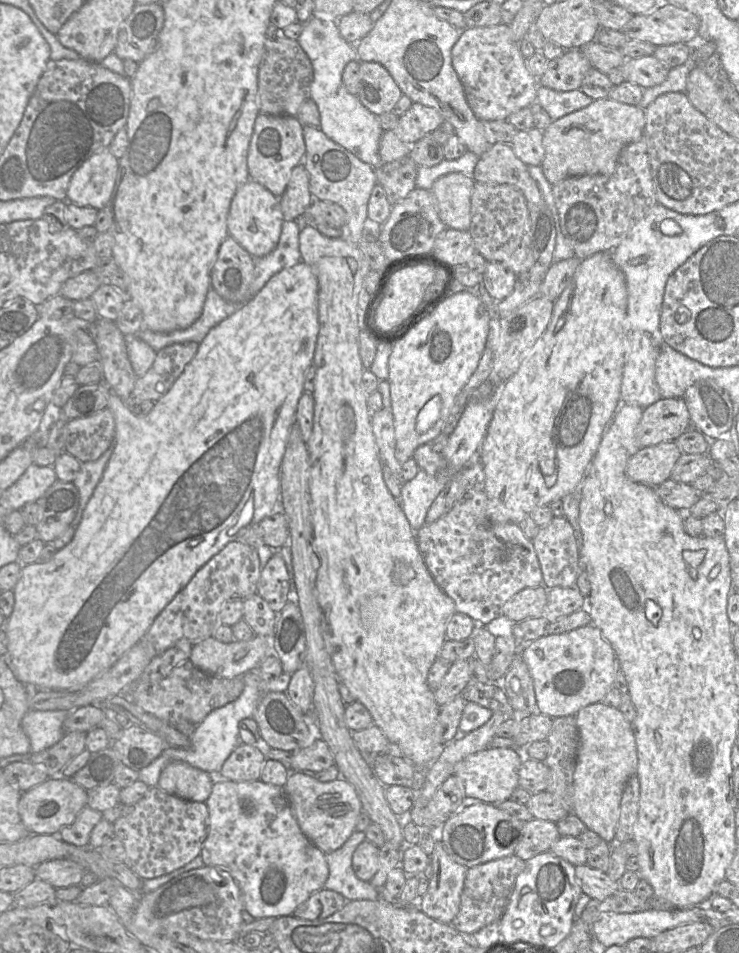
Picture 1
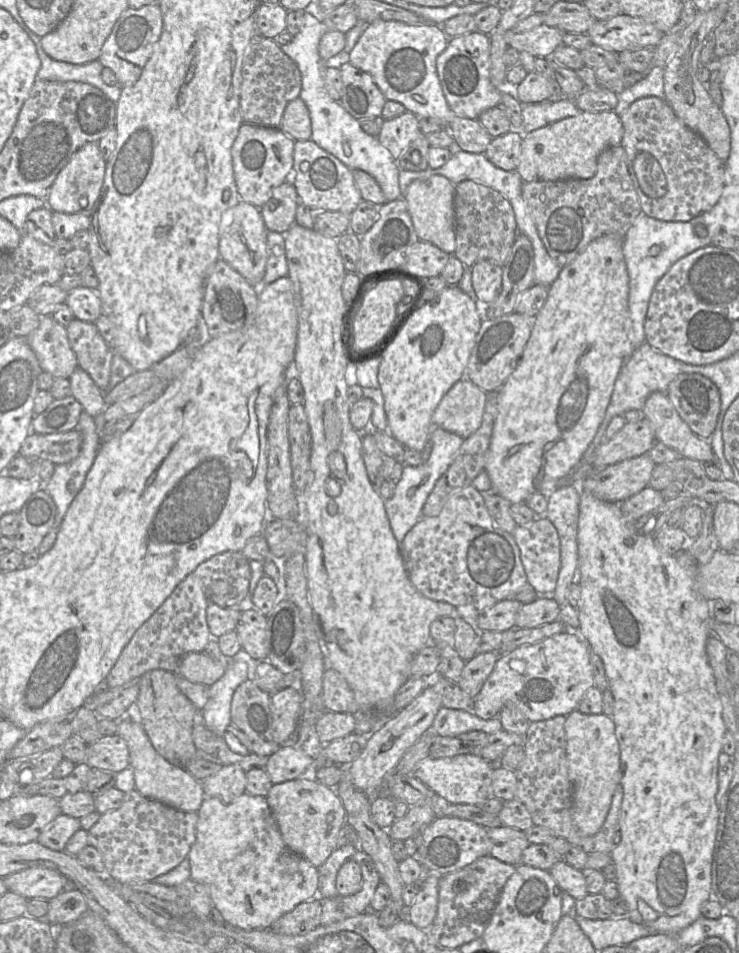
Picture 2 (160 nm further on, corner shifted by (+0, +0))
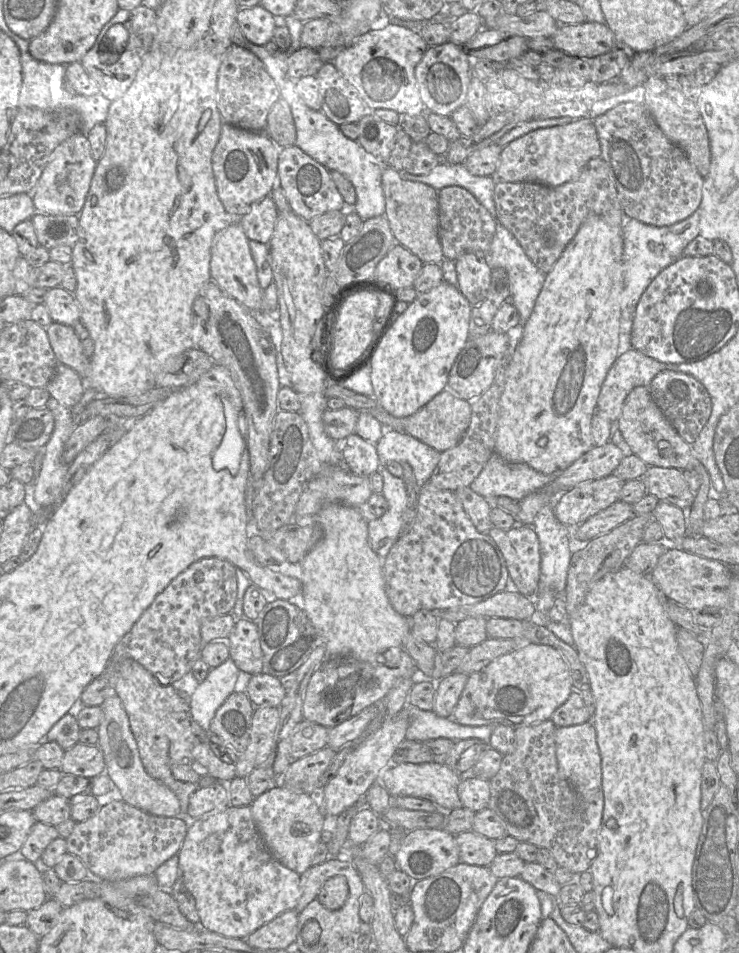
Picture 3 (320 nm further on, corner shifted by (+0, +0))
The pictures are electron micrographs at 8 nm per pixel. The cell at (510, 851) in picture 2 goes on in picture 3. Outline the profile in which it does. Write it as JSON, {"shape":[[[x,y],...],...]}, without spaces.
{"shape":[[[472,830],[455,835],[461,863],[488,866],[496,857],[495,839],[489,839]]]}

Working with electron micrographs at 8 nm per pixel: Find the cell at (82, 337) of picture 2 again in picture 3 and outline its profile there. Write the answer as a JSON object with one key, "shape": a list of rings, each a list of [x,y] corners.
{"shape":[[[53,322],[46,327],[46,331],[59,364],[72,368],[85,380],[90,370],[90,358],[85,355],[82,342],[74,329]]]}

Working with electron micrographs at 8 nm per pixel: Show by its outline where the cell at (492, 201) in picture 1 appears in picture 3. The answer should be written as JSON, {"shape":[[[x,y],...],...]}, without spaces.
{"shape":[[[449,186],[438,191],[438,237],[445,259],[455,261],[460,255],[467,252],[485,254],[491,247],[497,225],[496,218],[465,188]]]}

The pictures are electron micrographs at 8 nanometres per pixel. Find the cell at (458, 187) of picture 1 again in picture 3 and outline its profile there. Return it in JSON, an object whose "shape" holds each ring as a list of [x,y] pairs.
{"shape":[[[390,166],[382,171],[385,216],[398,244],[409,249],[424,264],[440,264],[445,258],[438,237],[438,191],[429,185],[402,179]]]}

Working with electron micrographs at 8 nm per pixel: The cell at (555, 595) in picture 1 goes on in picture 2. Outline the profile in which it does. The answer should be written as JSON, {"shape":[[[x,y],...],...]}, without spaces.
{"shape":[[[553,598],[537,599],[523,605],[518,612],[516,628],[535,628],[559,619],[560,608]]]}

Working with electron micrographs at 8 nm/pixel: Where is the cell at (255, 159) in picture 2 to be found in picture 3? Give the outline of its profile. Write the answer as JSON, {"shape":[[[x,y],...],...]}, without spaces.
{"shape":[[[223,123],[221,134],[212,154],[212,168],[217,194],[225,210],[233,216],[243,216],[266,196],[270,196],[278,176],[278,159],[281,148],[263,132],[247,131]]]}

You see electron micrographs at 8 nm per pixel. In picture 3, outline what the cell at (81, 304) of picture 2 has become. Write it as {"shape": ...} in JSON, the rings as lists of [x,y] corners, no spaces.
{"shape":[[[60,286],[51,288],[44,295],[43,303],[53,322],[71,327],[81,322],[81,308],[74,292]]]}

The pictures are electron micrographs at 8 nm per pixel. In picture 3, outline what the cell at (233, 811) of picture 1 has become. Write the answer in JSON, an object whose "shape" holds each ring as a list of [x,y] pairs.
{"shape":[[[250,805],[228,806],[190,821],[178,857],[185,886],[196,902],[199,924],[225,937],[248,937],[278,915],[295,909],[301,895],[300,874],[284,866],[268,851],[257,831]]]}

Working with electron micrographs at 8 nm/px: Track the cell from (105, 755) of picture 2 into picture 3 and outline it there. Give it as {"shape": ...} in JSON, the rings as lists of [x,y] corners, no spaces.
{"shape":[[[77,743],[65,751],[59,769],[63,775],[73,774],[91,779],[105,773],[103,752],[98,745]]]}

